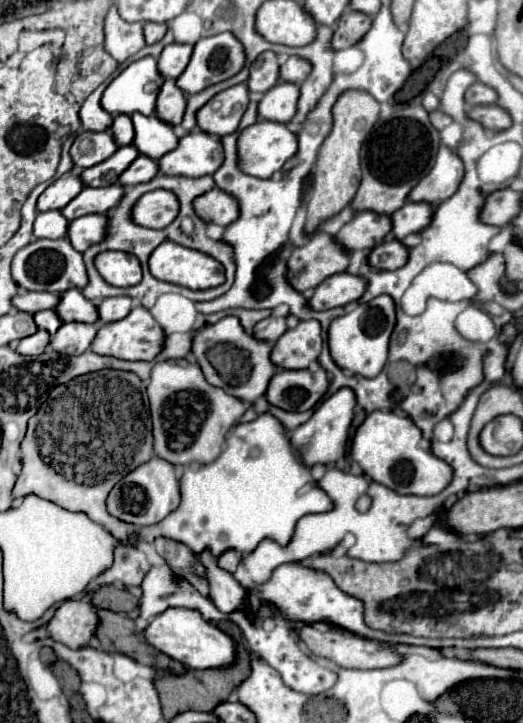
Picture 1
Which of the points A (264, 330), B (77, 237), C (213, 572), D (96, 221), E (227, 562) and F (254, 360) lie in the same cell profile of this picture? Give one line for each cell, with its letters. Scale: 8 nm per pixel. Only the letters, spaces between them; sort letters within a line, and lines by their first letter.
A
B D
C
E
F

